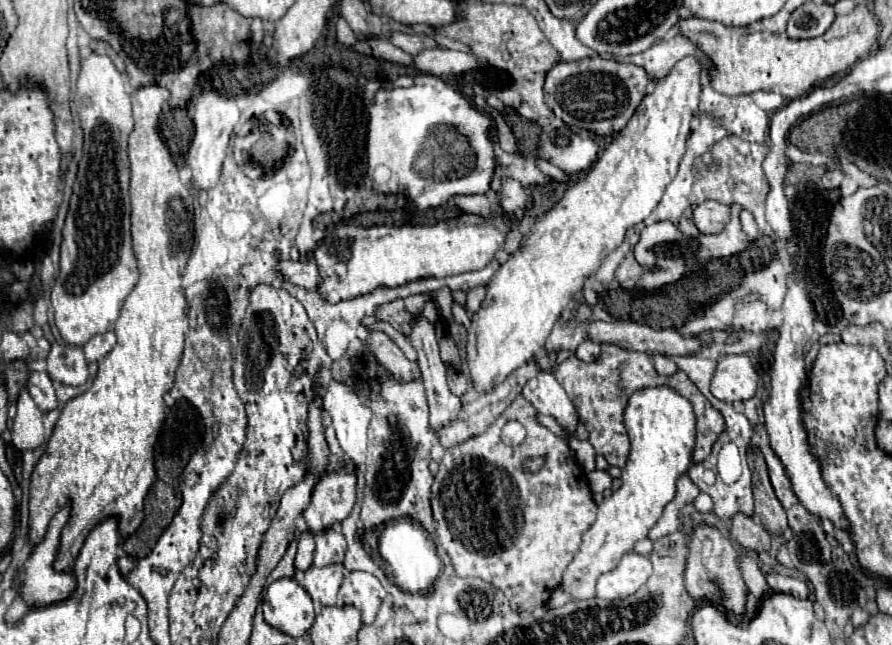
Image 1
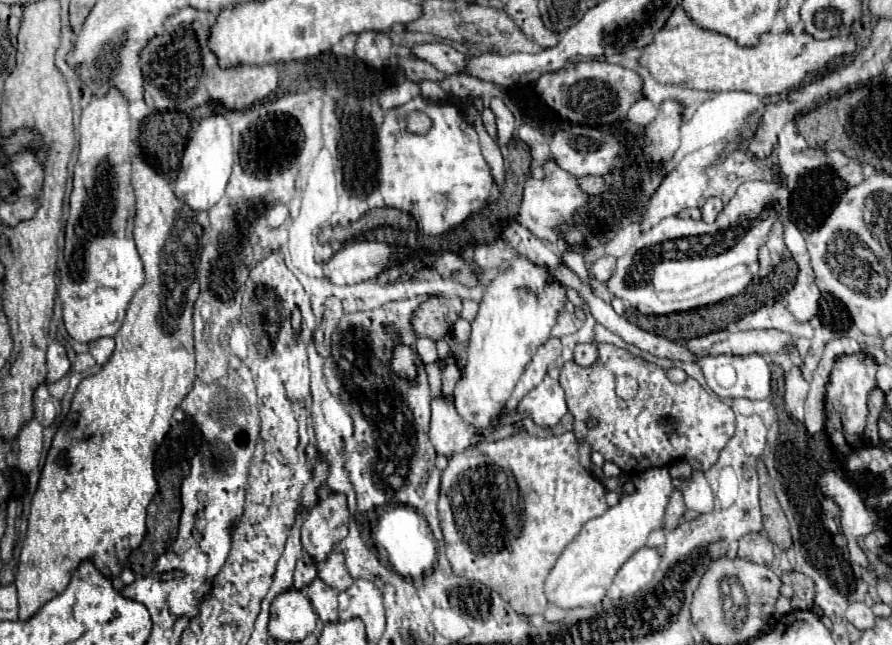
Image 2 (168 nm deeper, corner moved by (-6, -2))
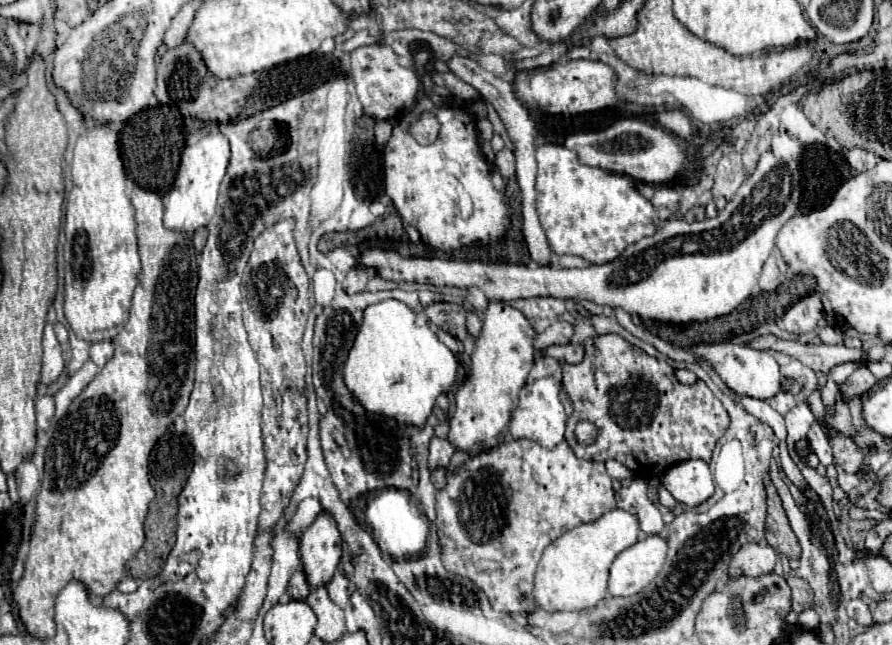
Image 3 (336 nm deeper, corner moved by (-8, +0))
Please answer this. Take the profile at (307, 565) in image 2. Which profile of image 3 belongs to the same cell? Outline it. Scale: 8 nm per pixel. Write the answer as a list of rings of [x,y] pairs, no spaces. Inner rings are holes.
[[[296,571],[290,581],[288,581],[288,587],[286,587],[286,593],[290,595],[290,599],[296,599],[296,601],[304,601],[310,593],[310,585],[306,581],[306,575],[302,571]]]

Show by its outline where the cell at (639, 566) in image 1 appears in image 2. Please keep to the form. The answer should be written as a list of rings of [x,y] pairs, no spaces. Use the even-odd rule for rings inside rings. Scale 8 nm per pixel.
[[[644,547],[636,551],[616,573],[612,587],[608,589],[610,599],[622,599],[632,597],[636,591],[640,591],[644,585],[648,585],[660,565],[660,555],[656,549]]]

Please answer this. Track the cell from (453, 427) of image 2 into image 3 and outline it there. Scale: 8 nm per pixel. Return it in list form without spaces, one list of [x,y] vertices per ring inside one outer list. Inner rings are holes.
[[[434,437],[430,441],[430,457],[428,457],[428,469],[434,471],[434,469],[442,469],[442,467],[448,467],[452,455],[454,455],[454,447],[448,439],[438,439]]]

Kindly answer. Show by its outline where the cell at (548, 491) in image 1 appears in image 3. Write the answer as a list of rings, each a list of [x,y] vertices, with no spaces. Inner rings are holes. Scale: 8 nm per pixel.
[[[530,439],[506,441],[498,445],[498,449],[482,451],[466,461],[448,477],[446,487],[438,491],[436,527],[442,547],[442,563],[450,573],[460,577],[466,575],[478,589],[482,589],[492,609],[514,615],[532,613],[536,607],[530,591],[542,551],[562,533],[576,525],[596,521],[612,509],[616,509],[616,499],[604,462],[578,459],[566,441],[554,449],[544,449]]]

